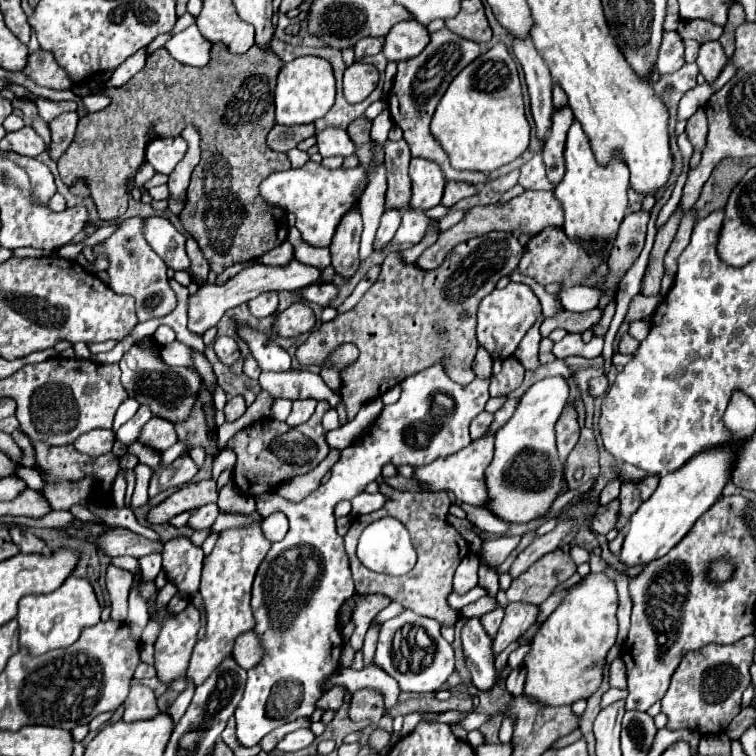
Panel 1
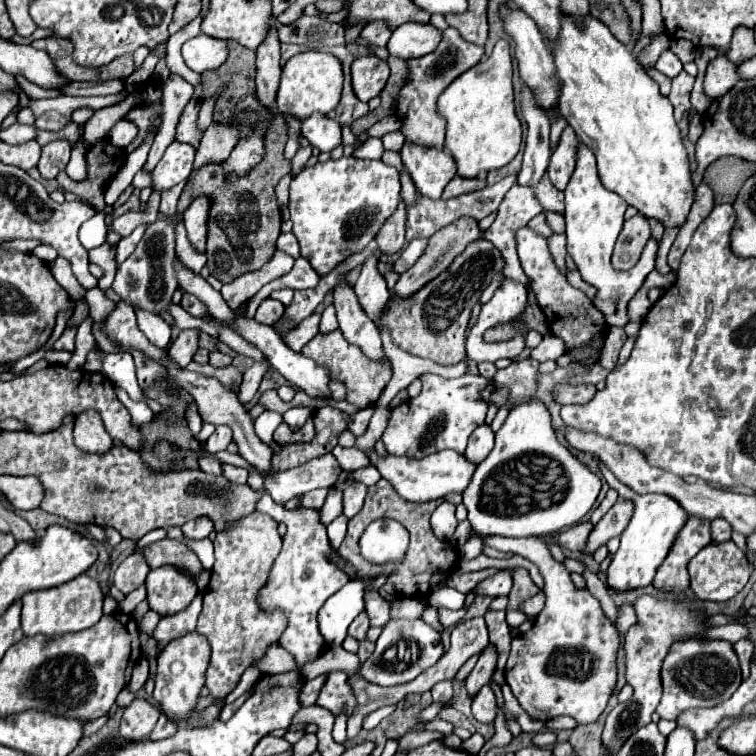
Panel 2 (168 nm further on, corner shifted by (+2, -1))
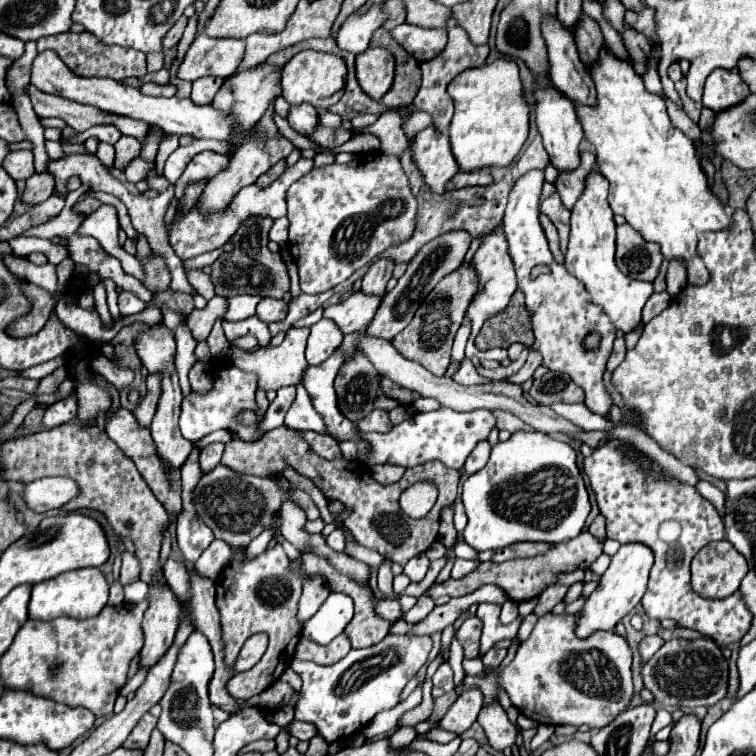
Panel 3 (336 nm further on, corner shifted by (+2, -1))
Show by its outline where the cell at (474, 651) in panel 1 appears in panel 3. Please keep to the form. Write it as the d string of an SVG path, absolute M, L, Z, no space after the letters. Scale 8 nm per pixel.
M493 701L491 705L483 705L477 723L483 727L489 745L497 751L503 751L505 747L511 747L517 737L515 725L509 721L505 709L501 707L499 701Z

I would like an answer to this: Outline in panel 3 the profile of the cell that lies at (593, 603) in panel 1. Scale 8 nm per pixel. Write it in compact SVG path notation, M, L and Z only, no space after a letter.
M545 613L539 617L533 633L527 641L519 643L515 659L501 671L487 671L487 677L465 677L465 689L479 687L485 695L485 701L497 699L497 685L501 685L507 693L511 703L523 713L525 717L533 719L535 723L547 723L547 725L589 725L591 729L601 729L609 721L613 721L621 711L627 709L629 699L633 697L633 683L631 683L631 649L625 641L625 637L617 635L615 631L599 631L593 633L593 637L581 639L575 635L579 615L571 613Z

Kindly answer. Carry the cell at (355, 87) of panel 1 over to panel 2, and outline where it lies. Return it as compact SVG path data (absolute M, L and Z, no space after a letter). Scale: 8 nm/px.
M363 55L353 61L351 75L353 75L355 95L361 101L371 101L383 91L389 79L389 65L377 55Z

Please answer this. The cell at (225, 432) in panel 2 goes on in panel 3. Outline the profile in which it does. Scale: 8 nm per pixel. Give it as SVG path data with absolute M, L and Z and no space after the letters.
M211 443L211 445L203 447L203 449L201 449L201 457L199 457L201 471L211 471L213 467L217 467L219 461L221 461L223 449L225 449L223 443Z

